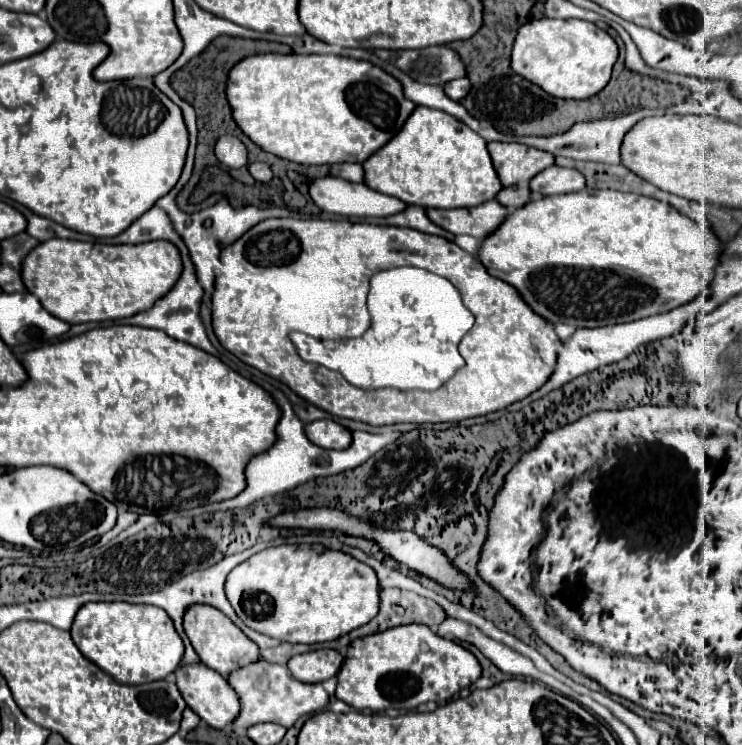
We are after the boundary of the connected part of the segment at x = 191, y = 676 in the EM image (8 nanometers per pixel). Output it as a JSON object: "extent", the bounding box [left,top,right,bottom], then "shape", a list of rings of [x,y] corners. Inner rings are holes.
{"extent":[176,665,240,729],"shape":[[[180,665],[176,671],[176,685],[188,707],[214,729],[228,727],[240,715],[240,699],[236,691],[224,677],[220,677],[220,673],[208,669],[206,665]]]}

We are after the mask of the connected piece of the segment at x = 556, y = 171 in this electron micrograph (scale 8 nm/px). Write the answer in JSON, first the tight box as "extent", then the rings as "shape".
{"extent":[530,165,586,195],"shape":[[[552,165],[534,177],[530,181],[530,187],[532,191],[540,191],[544,195],[558,195],[558,193],[582,191],[586,187],[586,179],[578,169]]]}

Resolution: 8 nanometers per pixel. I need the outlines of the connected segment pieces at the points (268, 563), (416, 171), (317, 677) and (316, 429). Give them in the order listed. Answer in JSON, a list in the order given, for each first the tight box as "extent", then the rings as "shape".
[{"extent":[226,545,378,643],"shape":[[[278,545],[252,555],[228,575],[226,597],[244,625],[288,643],[334,641],[378,613],[374,569],[322,545]]]},{"extent":[364,107,502,209],"shape":[[[416,107],[404,123],[404,129],[400,129],[380,153],[374,153],[364,163],[364,169],[368,187],[398,197],[408,205],[468,209],[486,199],[494,199],[502,189],[486,141],[452,115],[428,107]]]},{"extent":[288,649,342,683],"shape":[[[320,649],[320,651],[294,655],[288,661],[288,669],[292,677],[302,683],[322,683],[334,677],[340,665],[342,665],[342,657],[332,649]]]},{"extent":[304,419,352,449],"shape":[[[320,419],[308,423],[304,429],[310,441],[320,445],[322,449],[348,449],[352,443],[352,433],[340,423],[334,423],[332,419]]]}]

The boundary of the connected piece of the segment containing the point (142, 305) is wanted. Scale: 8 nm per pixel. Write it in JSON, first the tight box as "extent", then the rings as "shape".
{"extent":[22,237,180,323],"shape":[[[54,237],[32,249],[22,263],[28,291],[42,301],[46,311],[68,323],[132,317],[162,299],[176,285],[180,273],[180,251],[170,241],[102,245]]]}

